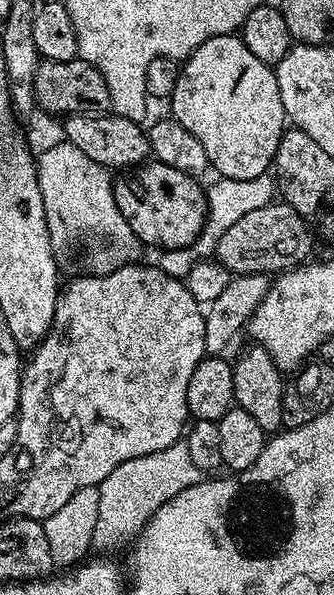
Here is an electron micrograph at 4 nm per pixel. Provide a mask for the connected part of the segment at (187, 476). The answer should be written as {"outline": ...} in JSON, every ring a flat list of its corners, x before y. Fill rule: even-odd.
{"outline":[[182,441,173,443,168,449,124,461,97,486,100,493,100,517,96,517,96,533,92,533,93,550,110,553,106,551,120,546,124,539,133,540,154,516,156,509,160,509,160,505,176,497,176,493,203,482,203,479,204,473,192,465,192,457]]}

